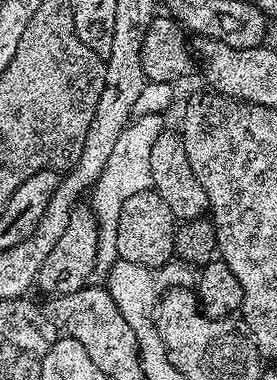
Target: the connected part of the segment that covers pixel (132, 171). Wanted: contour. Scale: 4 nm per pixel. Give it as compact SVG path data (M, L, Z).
M152 111L141 117L134 117L124 128L113 147L110 162L95 182L89 196L89 205L98 221L98 250L95 271L98 275L106 275L117 261L117 224L120 223L120 212L130 196L153 188L150 171L150 153L161 132L167 128L166 115L160 111Z

